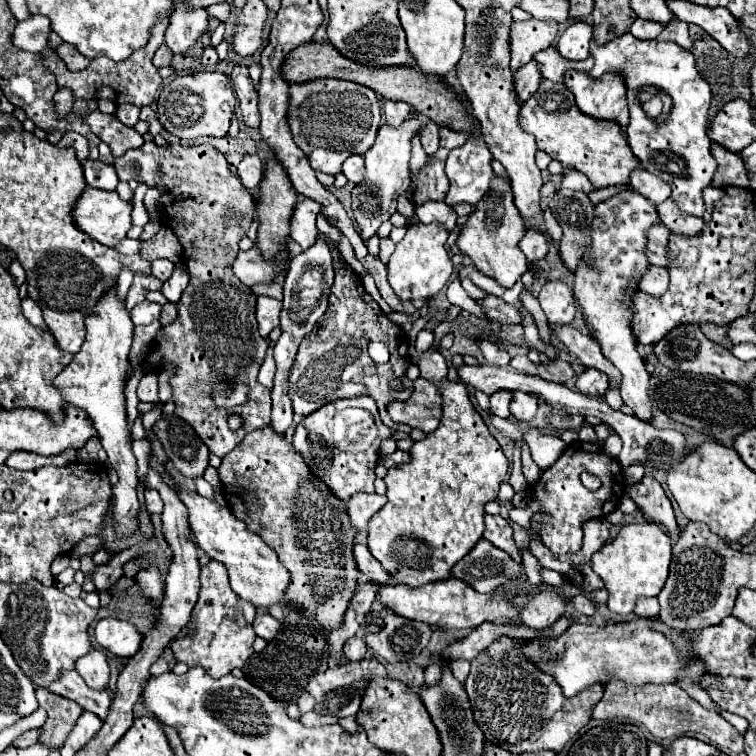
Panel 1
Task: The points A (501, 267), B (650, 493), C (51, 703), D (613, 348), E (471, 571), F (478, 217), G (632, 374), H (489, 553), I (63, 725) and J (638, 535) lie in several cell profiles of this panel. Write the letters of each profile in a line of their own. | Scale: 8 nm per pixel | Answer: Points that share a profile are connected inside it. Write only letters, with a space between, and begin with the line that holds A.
A F
B
C I
D G
E H
J

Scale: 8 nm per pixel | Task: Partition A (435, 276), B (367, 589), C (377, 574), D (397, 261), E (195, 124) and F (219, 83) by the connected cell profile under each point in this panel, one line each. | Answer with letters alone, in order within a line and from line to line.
A D
B
C
E F

